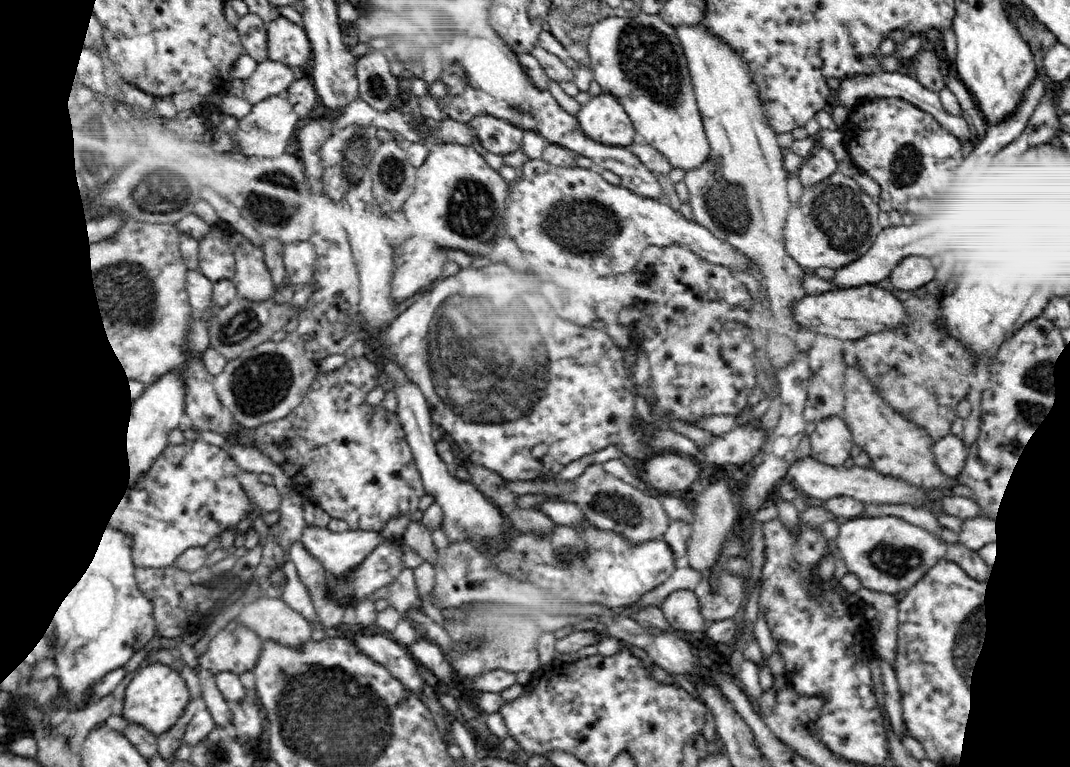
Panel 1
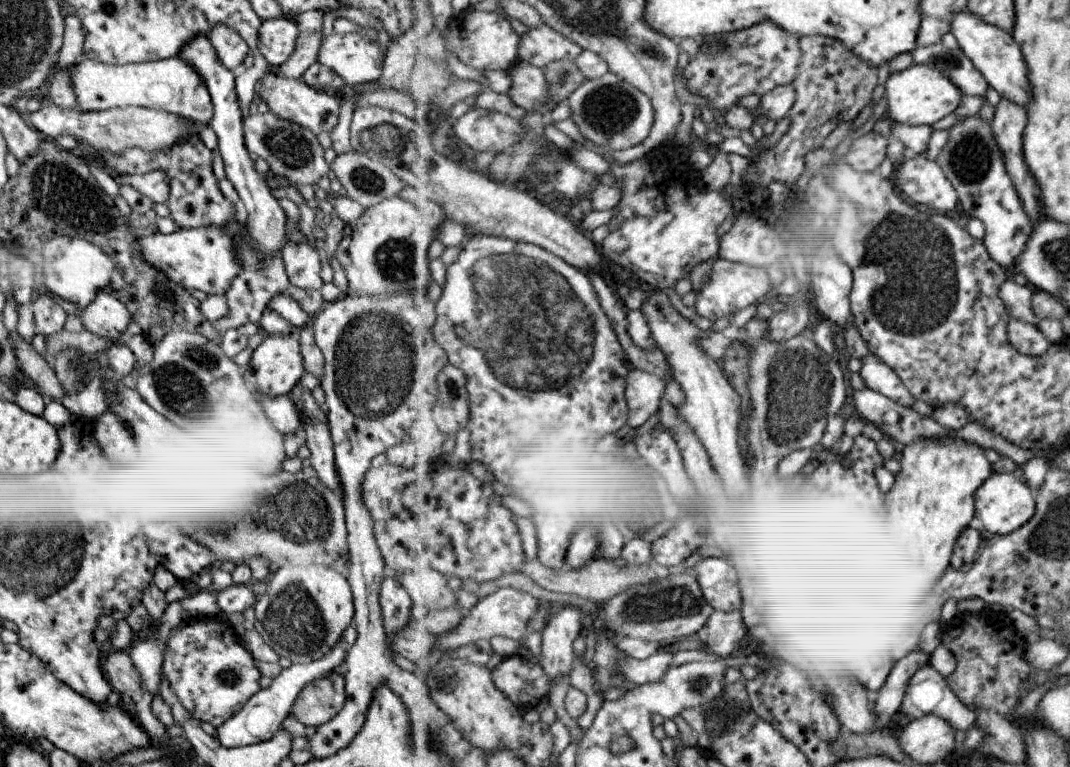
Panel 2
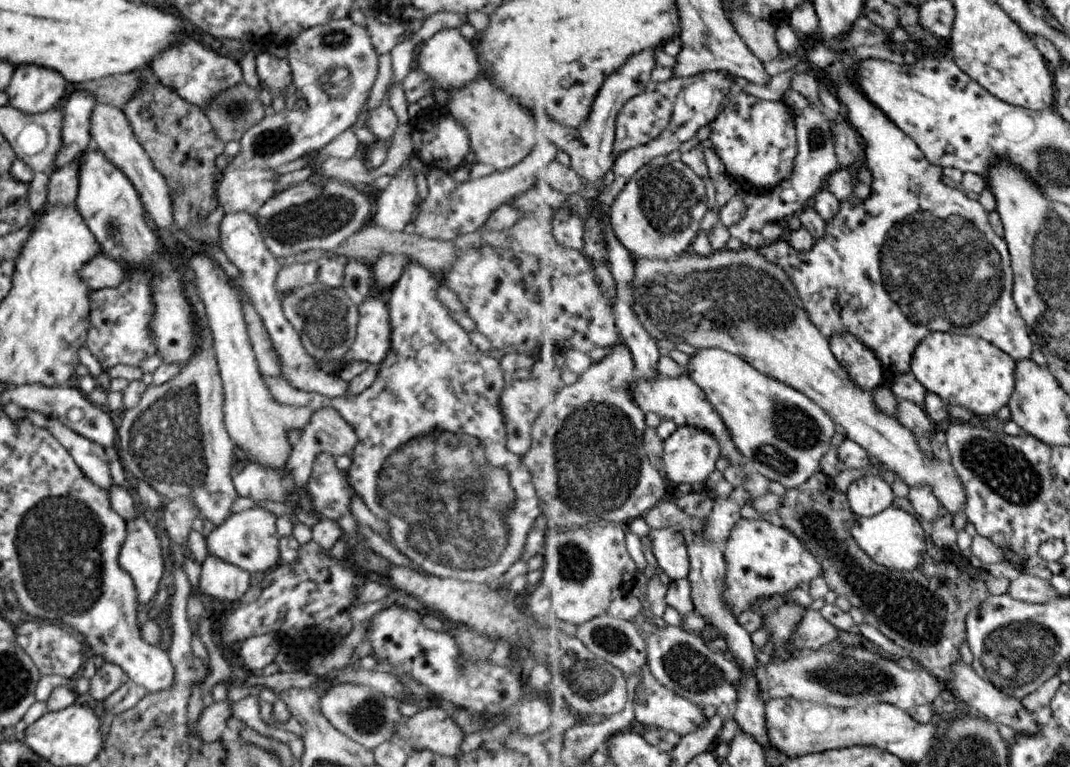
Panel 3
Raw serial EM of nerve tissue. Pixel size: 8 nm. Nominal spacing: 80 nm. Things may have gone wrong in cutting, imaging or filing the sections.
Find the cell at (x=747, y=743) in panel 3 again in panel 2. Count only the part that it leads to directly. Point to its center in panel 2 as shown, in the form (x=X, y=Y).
(x=230, y=48)

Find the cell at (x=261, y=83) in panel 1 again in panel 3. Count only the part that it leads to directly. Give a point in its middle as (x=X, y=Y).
(x=701, y=741)

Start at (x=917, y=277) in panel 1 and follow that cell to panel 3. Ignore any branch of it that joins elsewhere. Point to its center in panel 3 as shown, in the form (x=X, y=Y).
(x=644, y=118)

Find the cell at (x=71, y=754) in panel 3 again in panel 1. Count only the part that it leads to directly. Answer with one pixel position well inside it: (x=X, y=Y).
(x=152, y=702)

